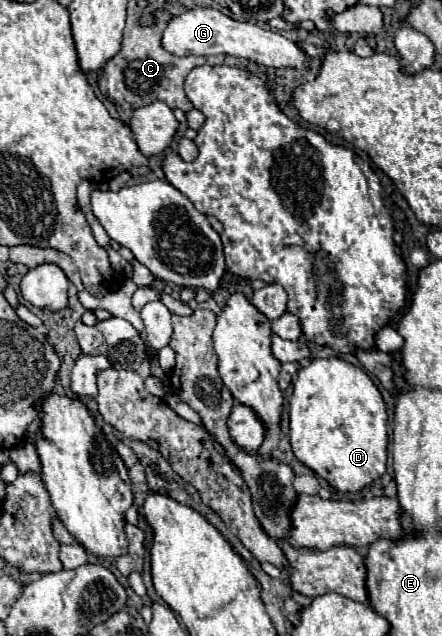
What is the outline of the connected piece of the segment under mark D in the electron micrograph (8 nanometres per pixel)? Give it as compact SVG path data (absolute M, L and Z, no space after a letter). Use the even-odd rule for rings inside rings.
M315 358L297 374L289 400L291 448L299 462L341 492L359 492L385 474L388 416L381 392L363 368L343 358Z

